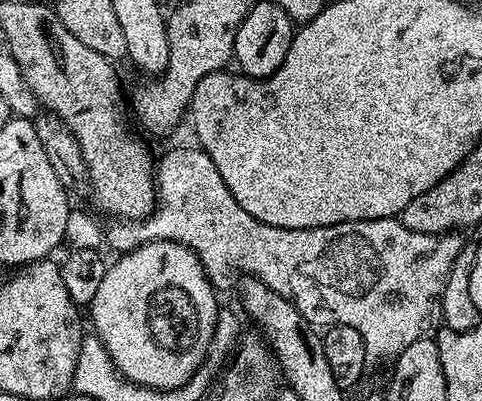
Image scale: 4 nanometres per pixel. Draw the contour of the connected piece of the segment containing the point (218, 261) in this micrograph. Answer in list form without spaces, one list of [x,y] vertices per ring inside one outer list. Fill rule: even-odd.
[[[199,147],[170,150],[161,161],[159,158],[154,172],[156,207],[151,215],[141,222],[117,220],[106,229],[107,244],[112,244],[117,254],[128,253],[139,245],[145,245],[147,241],[177,241],[196,254],[204,273],[216,287],[227,283],[232,269],[241,269],[241,274],[257,277],[262,283],[266,283],[266,287],[270,287],[293,305],[312,305],[312,310],[307,310],[306,317],[313,326],[354,327],[354,331],[358,331],[358,335],[362,335],[366,343],[368,364],[372,367],[379,363],[380,357],[399,357],[402,351],[406,351],[406,347],[410,347],[410,343],[429,336],[441,324],[440,304],[447,277],[455,257],[466,242],[459,232],[441,235],[410,231],[396,217],[347,221],[313,229],[270,227],[254,219],[254,215],[242,211],[242,207],[222,183],[222,175],[218,175],[214,159],[210,159],[210,155],[206,155]]]

